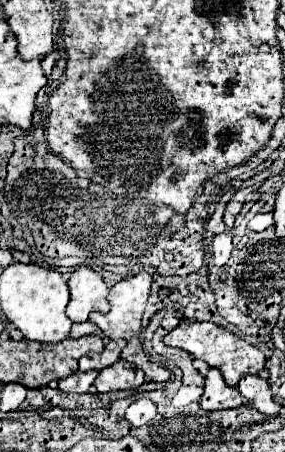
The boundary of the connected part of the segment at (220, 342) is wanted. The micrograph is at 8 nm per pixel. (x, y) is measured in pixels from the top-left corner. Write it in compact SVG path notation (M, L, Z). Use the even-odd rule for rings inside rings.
M183 319L173 331L169 331L163 337L163 343L169 347L179 347L179 349L191 353L195 359L207 361L209 367L217 367L223 373L225 383L231 387L235 387L243 375L249 375L249 373L257 375L265 365L265 355L257 347L253 347L245 339L237 337L235 333L231 333L215 323L199 323L199 321L191 323L189 319Z

